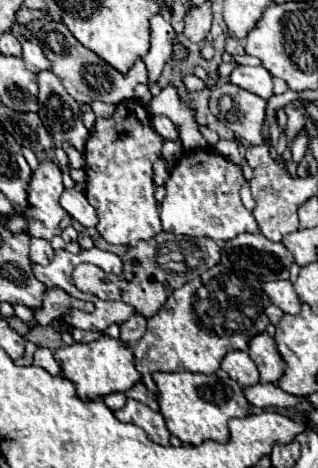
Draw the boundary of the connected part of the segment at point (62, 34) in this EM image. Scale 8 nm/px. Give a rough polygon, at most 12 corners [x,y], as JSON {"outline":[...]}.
{"outline":[[62,22],[38,30],[52,72],[80,104],[134,96],[142,60],[124,76]]}

